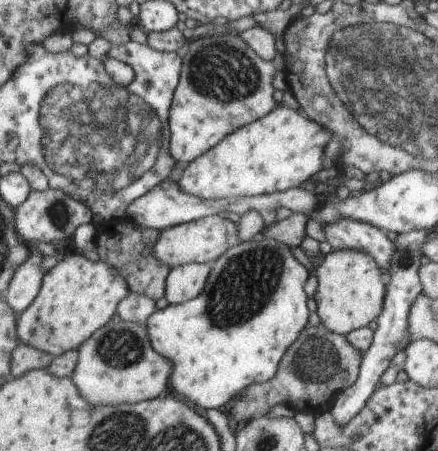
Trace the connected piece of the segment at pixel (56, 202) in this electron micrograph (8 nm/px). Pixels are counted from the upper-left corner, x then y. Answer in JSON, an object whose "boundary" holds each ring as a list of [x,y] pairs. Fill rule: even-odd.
{"boundary":[[[53,186],[43,192],[33,190],[29,200],[17,210],[16,227],[27,244],[29,242],[63,242],[69,236],[75,237],[81,226],[93,223],[95,214],[92,207],[85,201],[70,195],[66,190]]]}

